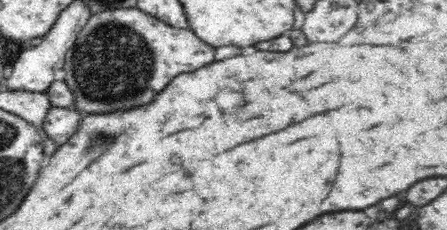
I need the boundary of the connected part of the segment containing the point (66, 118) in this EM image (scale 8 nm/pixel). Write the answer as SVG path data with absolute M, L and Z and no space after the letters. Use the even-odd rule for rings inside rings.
M51 107L45 115L42 128L56 145L61 146L78 131L80 121L80 112L76 109Z

